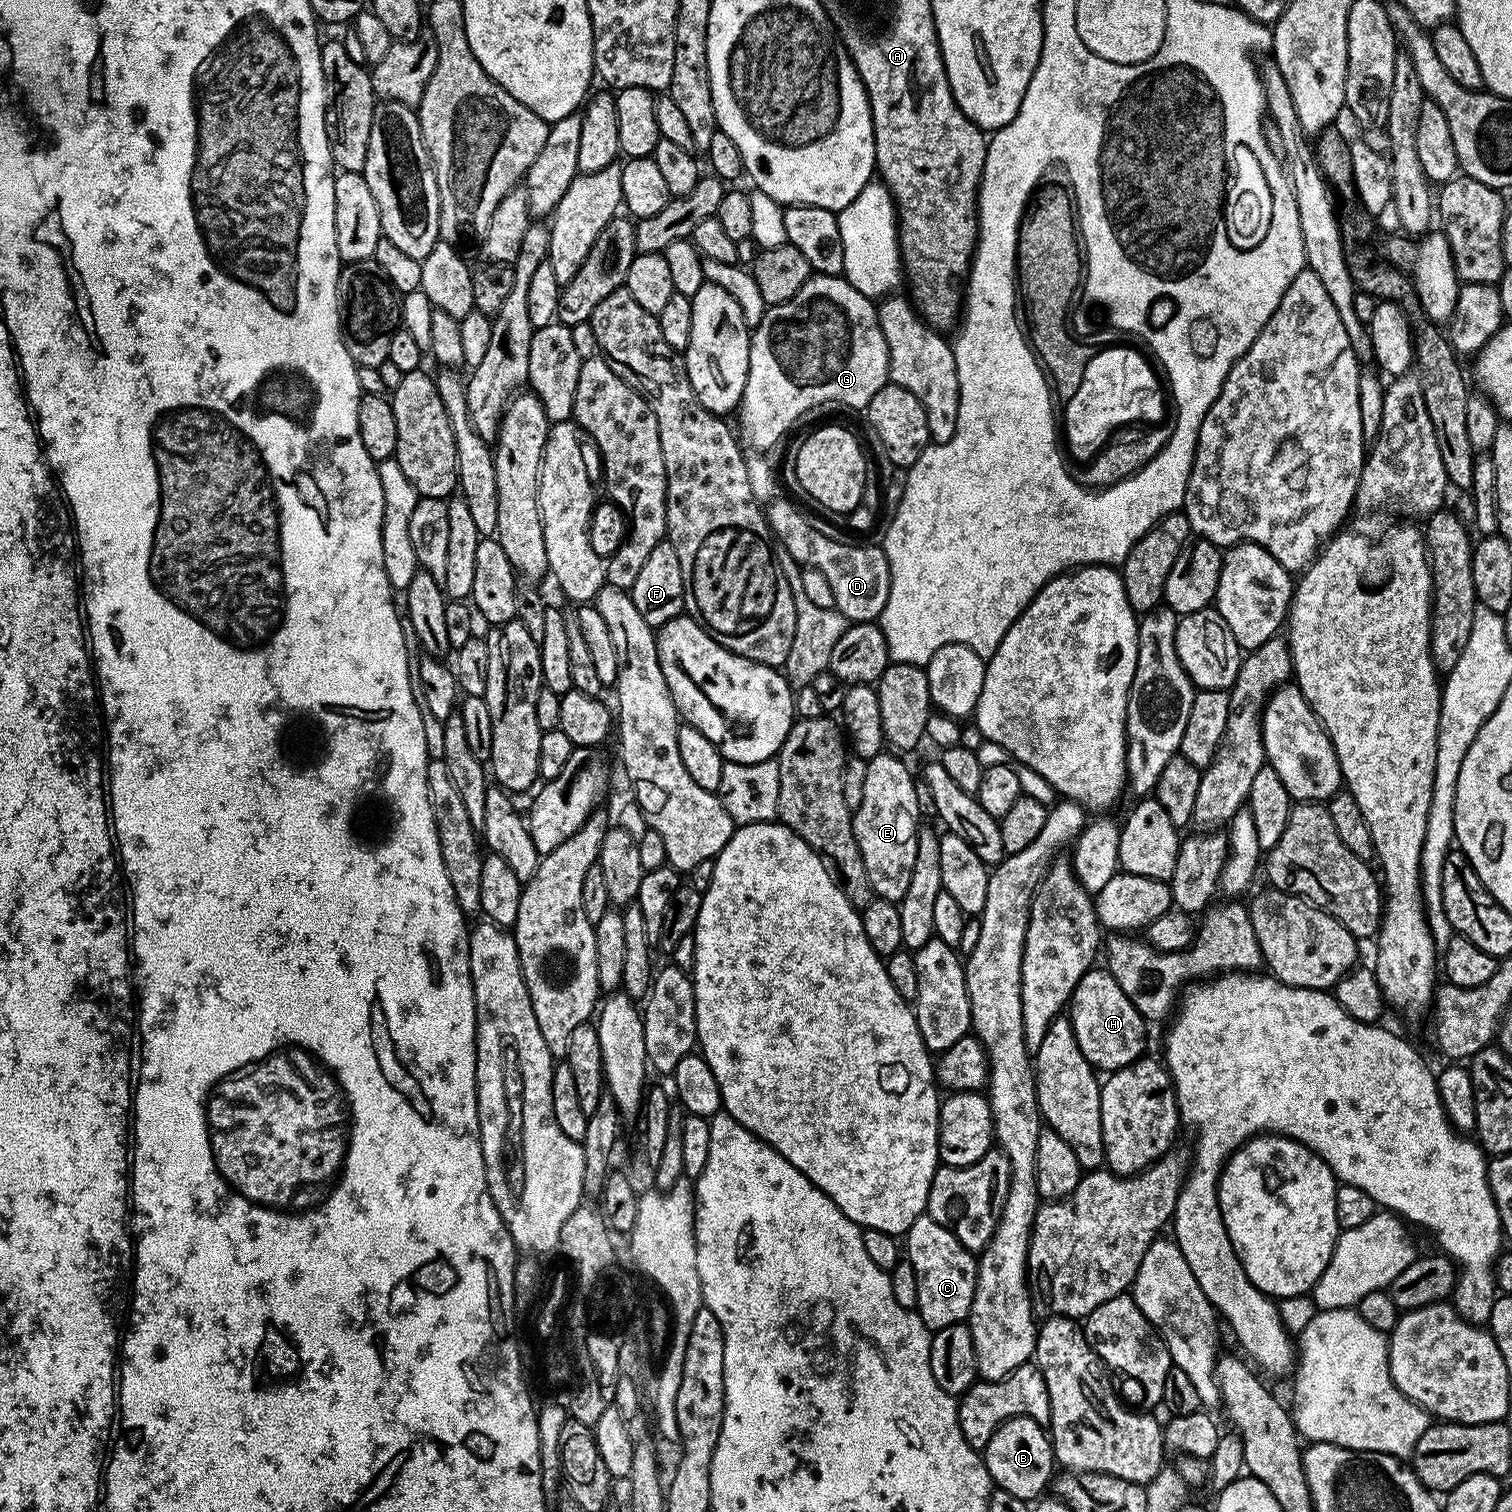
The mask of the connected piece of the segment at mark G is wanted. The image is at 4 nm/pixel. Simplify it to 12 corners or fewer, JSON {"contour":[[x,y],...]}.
{"contour":[[813,274],[751,329],[739,439],[767,453],[889,383],[877,305]]}

